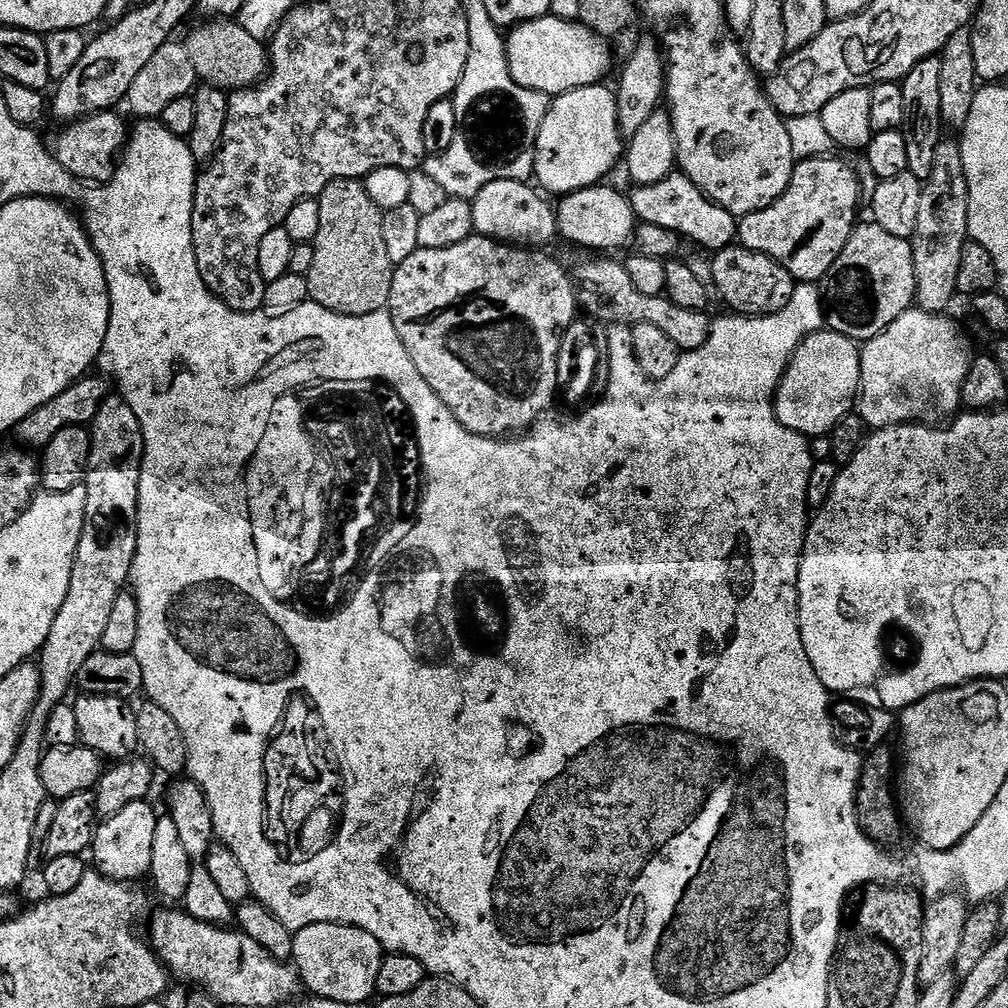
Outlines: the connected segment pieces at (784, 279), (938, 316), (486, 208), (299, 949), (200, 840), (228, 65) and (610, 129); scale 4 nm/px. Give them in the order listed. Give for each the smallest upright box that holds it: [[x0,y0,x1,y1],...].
[[710,248,798,316],[858,306,974,429],[472,180,557,250],[292,923,385,1005],[166,778,234,925],[186,18,270,90],[534,83,626,198]]

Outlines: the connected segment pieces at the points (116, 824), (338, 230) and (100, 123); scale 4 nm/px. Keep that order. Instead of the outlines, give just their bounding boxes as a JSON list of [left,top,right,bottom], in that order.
[[90,800,158,882],[308,180,394,316],[50,110,130,186]]

